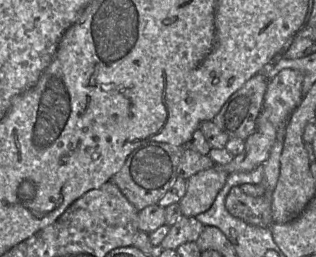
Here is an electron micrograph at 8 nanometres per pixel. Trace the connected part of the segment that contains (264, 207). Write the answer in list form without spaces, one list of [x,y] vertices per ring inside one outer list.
[[[234,186],[227,194],[225,207],[232,216],[249,225],[271,228],[273,224],[272,196],[251,197]]]

